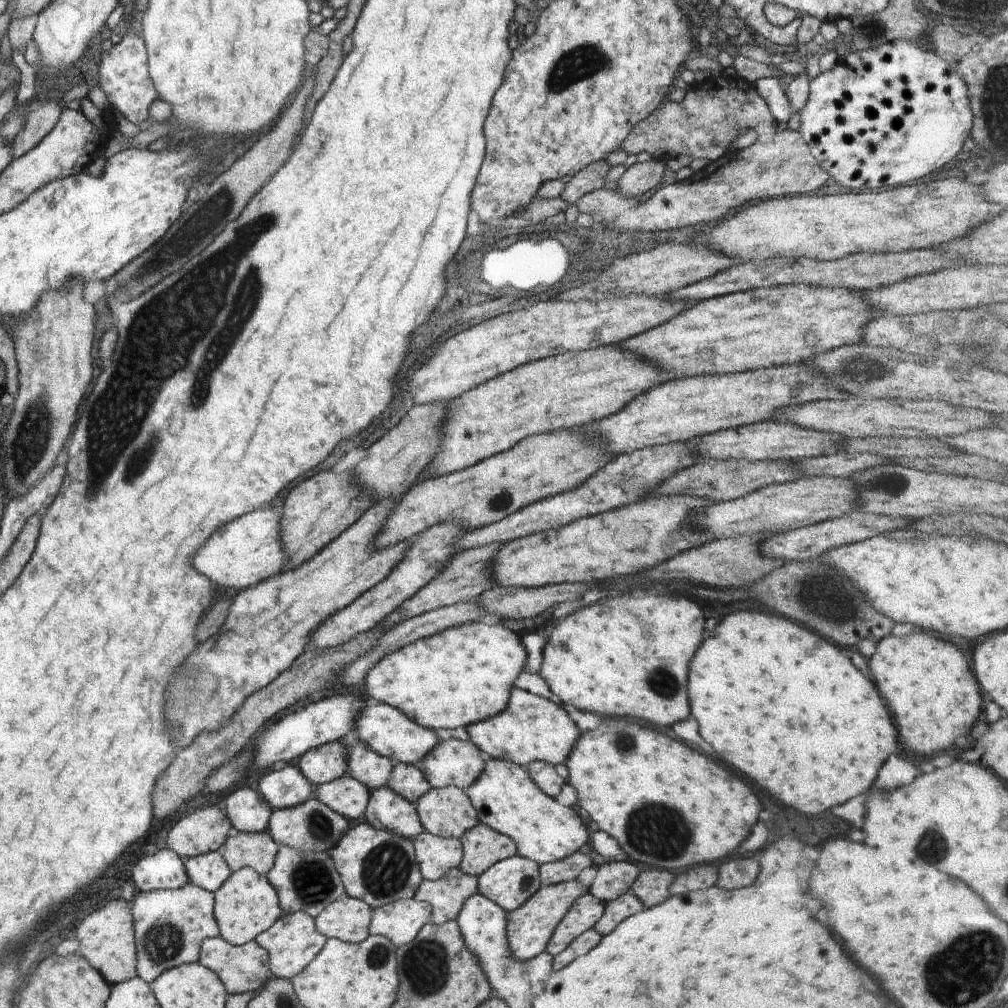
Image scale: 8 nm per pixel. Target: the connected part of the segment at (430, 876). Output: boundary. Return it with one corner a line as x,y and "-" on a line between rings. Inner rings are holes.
423,831
412,840
417,864
423,879
436,881
463,860
463,845
459,839
440,837

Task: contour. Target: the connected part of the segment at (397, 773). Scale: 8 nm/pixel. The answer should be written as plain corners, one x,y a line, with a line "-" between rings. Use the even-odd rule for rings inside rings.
394,762
387,786
414,805
423,795
426,795
426,792
431,790
428,780
418,765
401,762

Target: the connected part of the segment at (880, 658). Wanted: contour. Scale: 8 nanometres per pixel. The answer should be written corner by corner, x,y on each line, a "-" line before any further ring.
915,630
900,638
895,634
886,635
877,642
876,650
867,662
881,697
890,706
896,724
900,726
900,730
897,730
900,747
908,753
908,748
912,748
914,752
932,756
934,752
948,750
957,737
969,736
983,708
984,693
979,687
976,675
968,666
968,660
954,644
944,642
942,638
936,638
924,630

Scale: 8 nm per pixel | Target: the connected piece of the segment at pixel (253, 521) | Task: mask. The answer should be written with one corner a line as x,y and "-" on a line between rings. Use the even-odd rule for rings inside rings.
270,507
253,510
224,524
196,552
192,566
200,574
204,574
216,588
224,587
238,591
257,586
262,580
280,574
286,569
288,562
288,556
282,550
280,542
281,511

